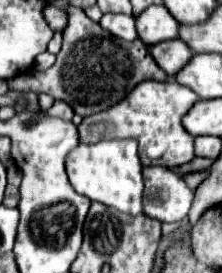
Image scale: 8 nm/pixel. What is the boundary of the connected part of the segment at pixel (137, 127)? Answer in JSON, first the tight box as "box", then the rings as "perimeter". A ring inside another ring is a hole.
{"box":[78,79,198,167],"perimeter":[[[174,79],[156,83],[156,81],[142,81],[136,85],[134,91],[122,99],[122,103],[112,105],[102,113],[94,113],[78,125],[80,141],[82,143],[96,143],[102,139],[136,139],[140,147],[140,161],[144,167],[148,165],[164,165],[164,167],[178,167],[194,159],[194,137],[182,127],[184,113],[198,101],[198,95],[178,85]]]}

